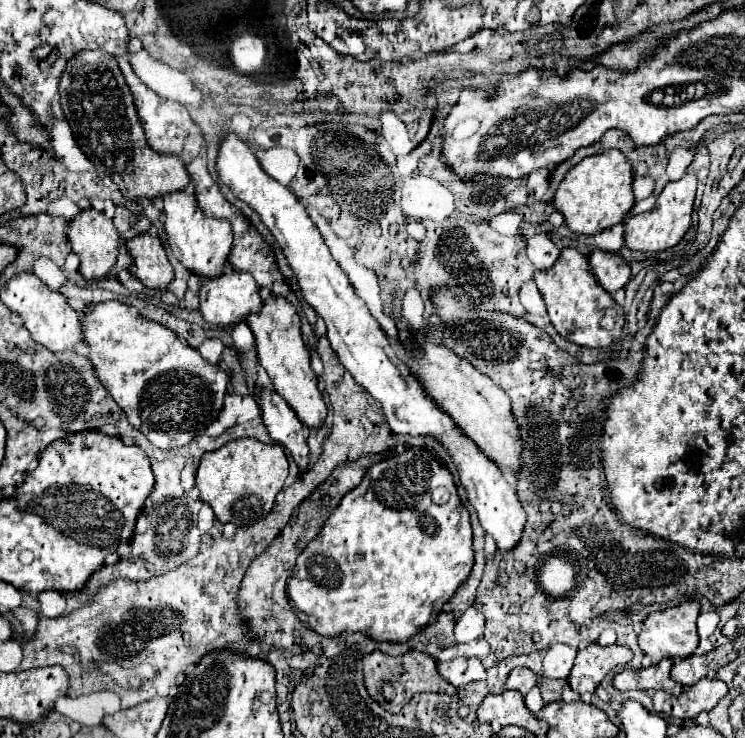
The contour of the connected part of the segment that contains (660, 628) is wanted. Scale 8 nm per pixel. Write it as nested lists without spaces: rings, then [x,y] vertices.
[[[688,600],[680,606],[672,606],[672,608],[666,608],[662,612],[652,612],[646,618],[646,622],[642,626],[642,632],[638,636],[642,652],[648,654],[654,664],[658,664],[666,656],[668,658],[690,656],[698,648],[698,632],[696,632],[698,614],[700,614],[700,602],[696,602],[696,600]]]

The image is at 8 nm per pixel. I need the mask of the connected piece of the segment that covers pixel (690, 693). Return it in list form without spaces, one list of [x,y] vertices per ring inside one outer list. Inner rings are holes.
[[[702,678],[700,682],[696,682],[694,686],[686,688],[680,696],[672,698],[672,704],[666,706],[670,700],[658,692],[654,692],[654,710],[660,712],[658,708],[664,708],[664,712],[680,718],[680,720],[692,720],[696,718],[700,712],[708,712],[712,710],[720,698],[724,698],[728,694],[728,688],[722,680],[718,678]],[[664,704],[664,706],[660,706]]]

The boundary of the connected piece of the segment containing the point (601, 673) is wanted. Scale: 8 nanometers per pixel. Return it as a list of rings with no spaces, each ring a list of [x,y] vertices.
[[[588,644],[584,650],[578,650],[574,668],[568,676],[570,688],[574,692],[582,694],[594,694],[596,686],[602,682],[602,678],[616,666],[628,664],[632,660],[632,652],[626,646],[612,644],[612,646],[600,646],[600,644]]]

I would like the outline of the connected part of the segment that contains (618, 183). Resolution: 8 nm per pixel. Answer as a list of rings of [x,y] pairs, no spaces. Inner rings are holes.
[[[608,150],[596,156],[588,156],[576,164],[560,182],[554,196],[554,206],[564,214],[566,224],[572,232],[598,234],[616,224],[622,224],[628,218],[628,212],[634,206],[632,180],[632,166],[622,152]]]

